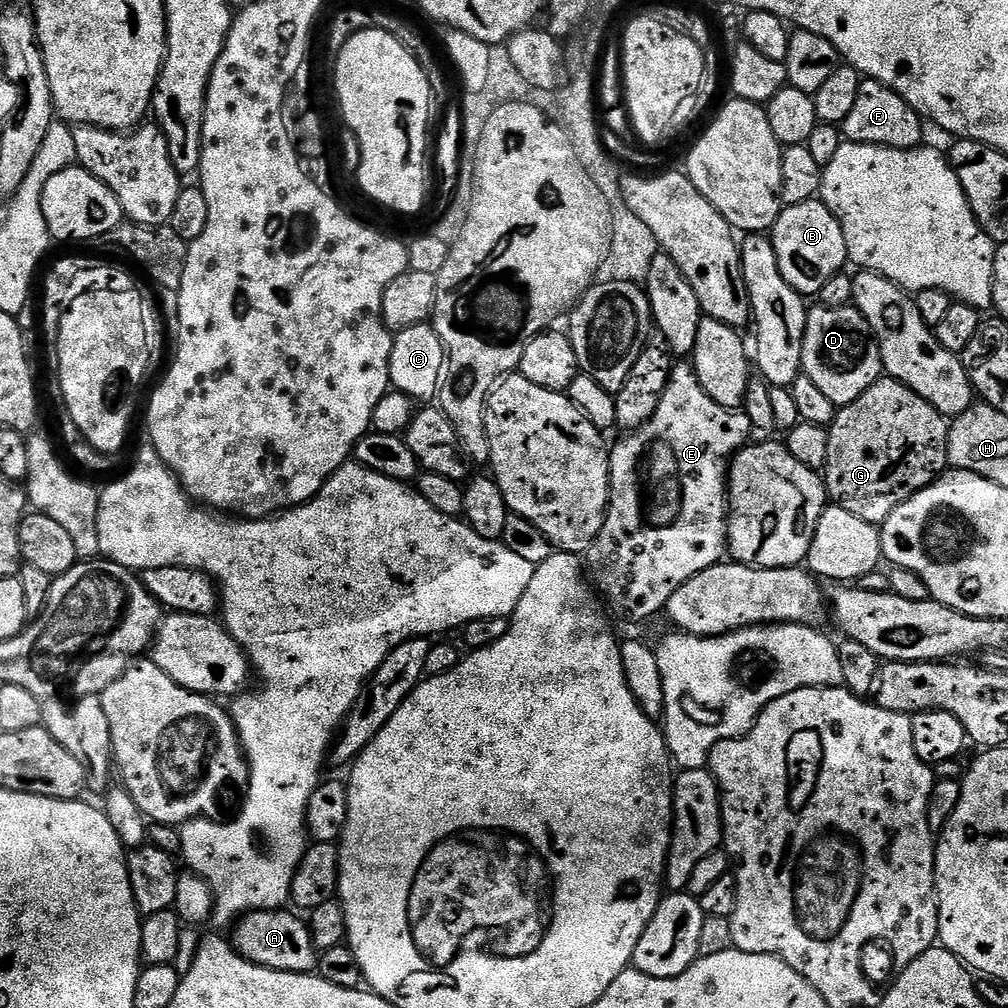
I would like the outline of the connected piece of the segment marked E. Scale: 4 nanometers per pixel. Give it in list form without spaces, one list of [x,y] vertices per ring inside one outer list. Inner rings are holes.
[[[680,362],[673,367],[658,410],[641,428],[621,435],[621,440],[611,445],[608,513],[604,515],[598,538],[588,547],[586,572],[590,580],[592,575],[591,583],[606,608],[608,603],[607,611],[613,617],[640,624],[659,612],[661,615],[678,586],[725,559],[728,466],[732,457],[749,443],[751,428],[751,420],[743,411],[729,410],[714,402],[702,390],[702,382],[698,382],[691,363]]]

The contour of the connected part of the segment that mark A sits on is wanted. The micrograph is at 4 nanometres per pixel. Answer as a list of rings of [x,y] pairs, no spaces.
[[[292,910],[274,912],[249,912],[235,921],[231,929],[230,943],[236,953],[263,968],[273,968],[279,972],[308,974],[317,967],[318,953],[312,942],[312,930],[304,924]]]

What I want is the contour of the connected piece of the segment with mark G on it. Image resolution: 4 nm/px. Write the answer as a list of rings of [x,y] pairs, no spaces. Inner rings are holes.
[[[881,378],[875,380],[863,394],[854,402],[843,405],[839,409],[840,412],[833,418],[832,424],[828,428],[828,453],[826,454],[826,462],[822,469],[822,479],[824,486],[828,490],[829,501],[835,507],[842,510],[850,510],[850,514],[862,518],[866,522],[874,525],[881,525],[886,518],[890,518],[890,514],[902,502],[906,502],[918,490],[922,490],[926,485],[933,484],[942,473],[949,467],[948,463],[948,425],[949,421],[934,406],[930,406],[930,402],[926,402],[918,394],[914,394],[914,390],[910,390],[902,382],[891,378]]]

